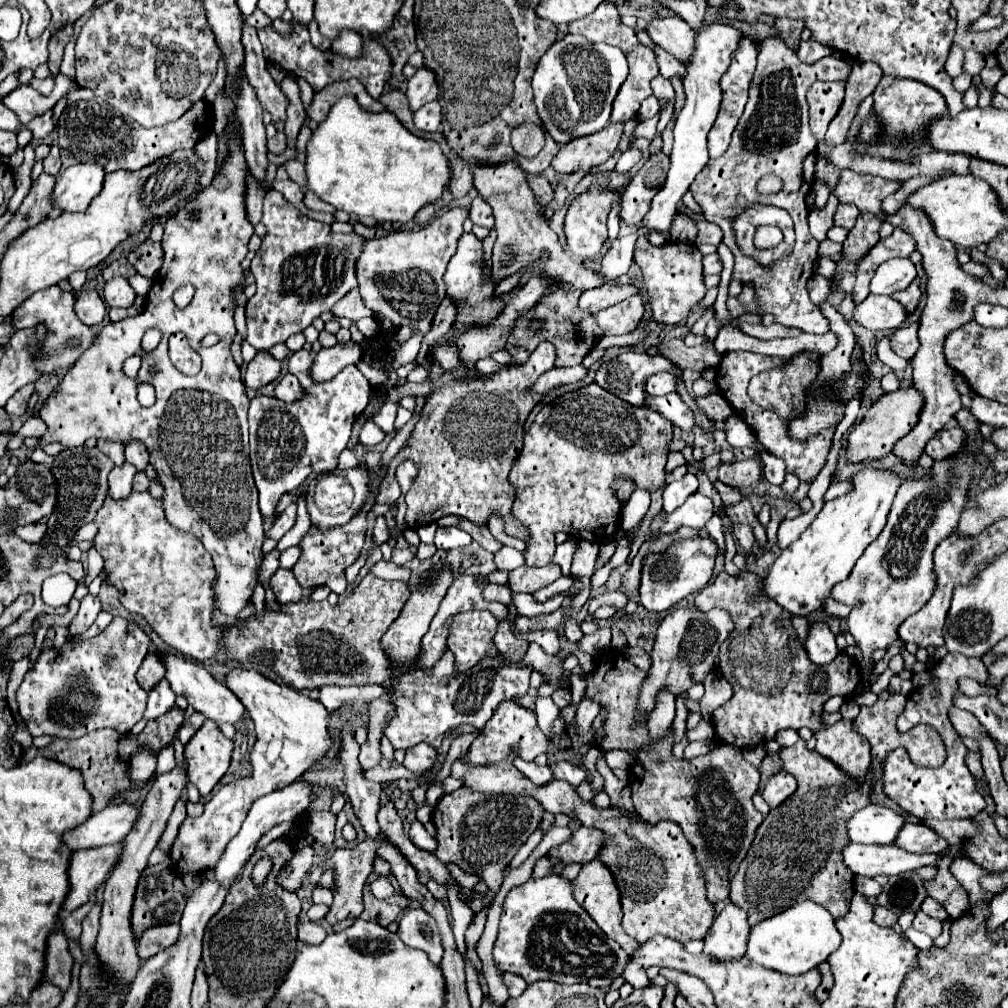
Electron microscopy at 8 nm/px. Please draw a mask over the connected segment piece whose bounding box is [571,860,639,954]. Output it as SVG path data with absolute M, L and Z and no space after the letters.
M593 860L589 864L583 864L581 872L577 874L577 878L571 882L573 884L573 898L577 900L579 906L583 906L583 910L599 924L599 928L609 936L613 938L627 954L633 952L633 948L637 948L637 940L633 940L631 936L625 934L623 926L621 926L621 904L619 904L619 892L617 892L617 886L613 884L613 874L605 868L605 864L601 864L599 860Z

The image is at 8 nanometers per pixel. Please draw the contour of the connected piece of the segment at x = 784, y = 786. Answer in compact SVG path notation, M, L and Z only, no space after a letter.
M779 770L775 772L767 782L765 782L765 788L763 788L763 800L771 806L771 808L777 808L783 800L787 800L793 792L797 790L797 780L793 774L785 772L785 770Z

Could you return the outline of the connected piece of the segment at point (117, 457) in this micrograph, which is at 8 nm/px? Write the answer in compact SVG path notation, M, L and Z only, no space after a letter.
M99 440L97 448L101 448L103 454L107 454L115 466L123 466L125 464L125 446L121 442L111 442L111 440Z

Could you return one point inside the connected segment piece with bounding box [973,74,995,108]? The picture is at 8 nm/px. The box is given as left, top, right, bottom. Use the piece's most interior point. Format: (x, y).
(985, 94)

